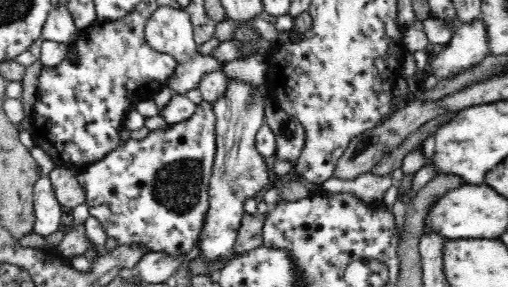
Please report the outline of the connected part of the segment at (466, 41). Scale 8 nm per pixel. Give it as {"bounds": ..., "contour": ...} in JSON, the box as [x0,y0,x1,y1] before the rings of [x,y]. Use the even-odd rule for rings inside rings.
{"bounds":[430,18,491,80],"contour":[[[481,18],[461,23],[446,48],[430,59],[431,74],[438,80],[460,75],[491,55],[489,45]]]}

